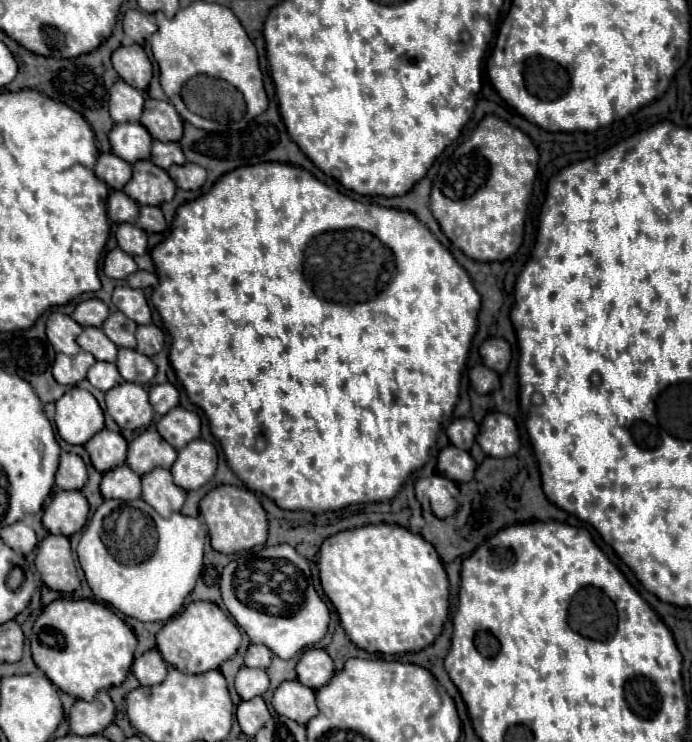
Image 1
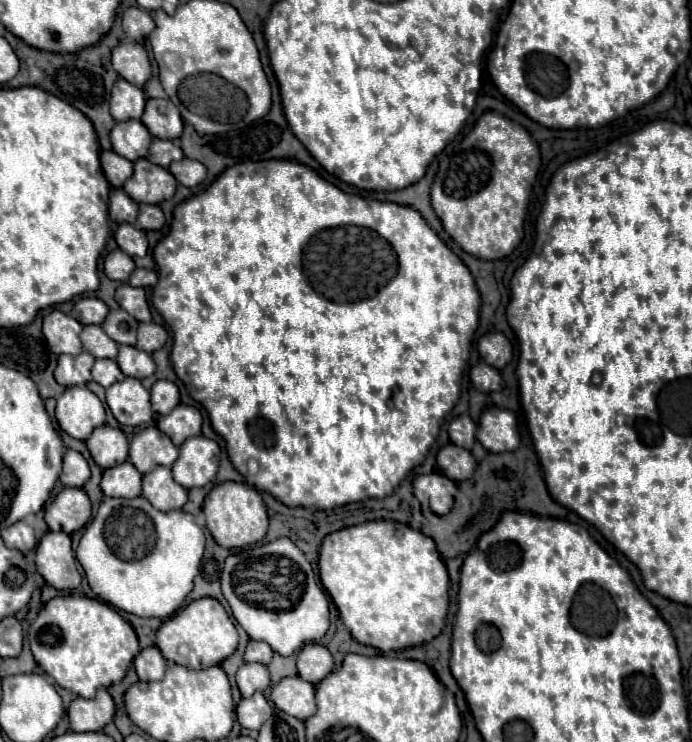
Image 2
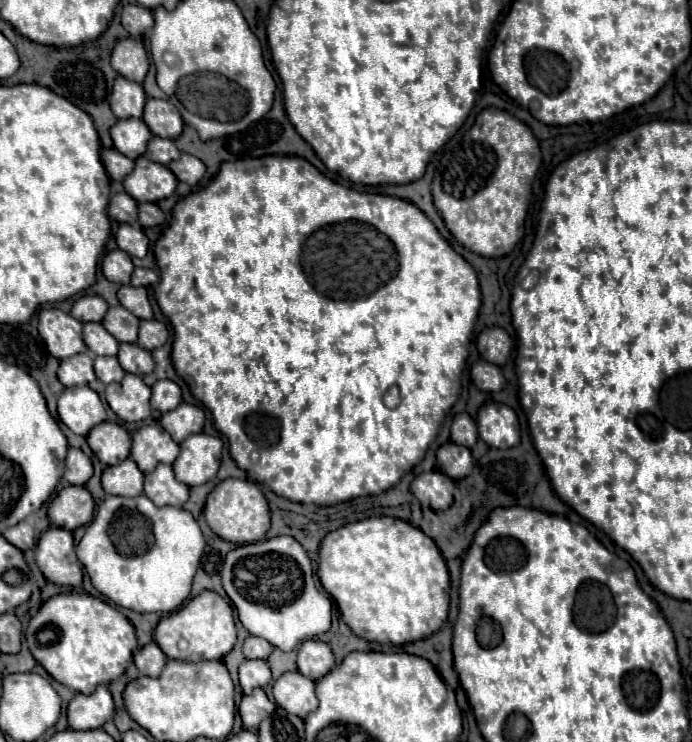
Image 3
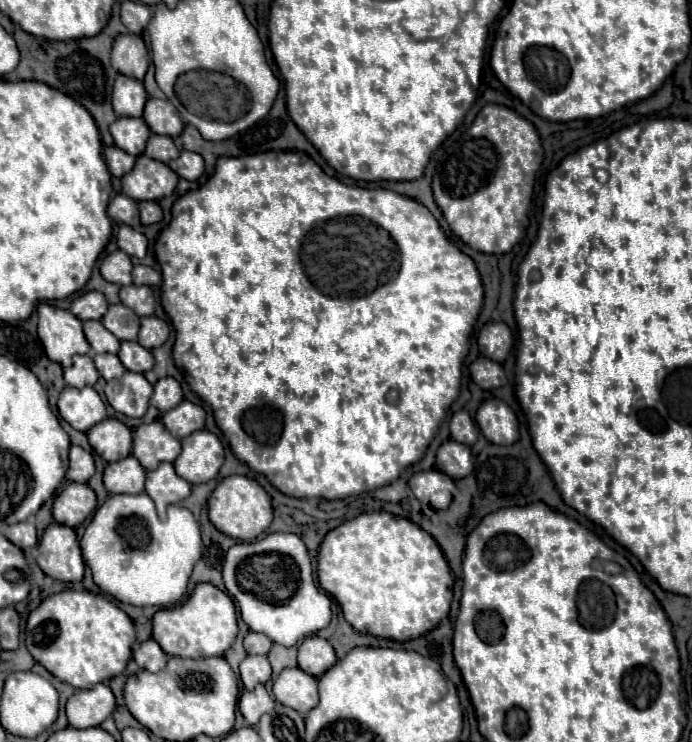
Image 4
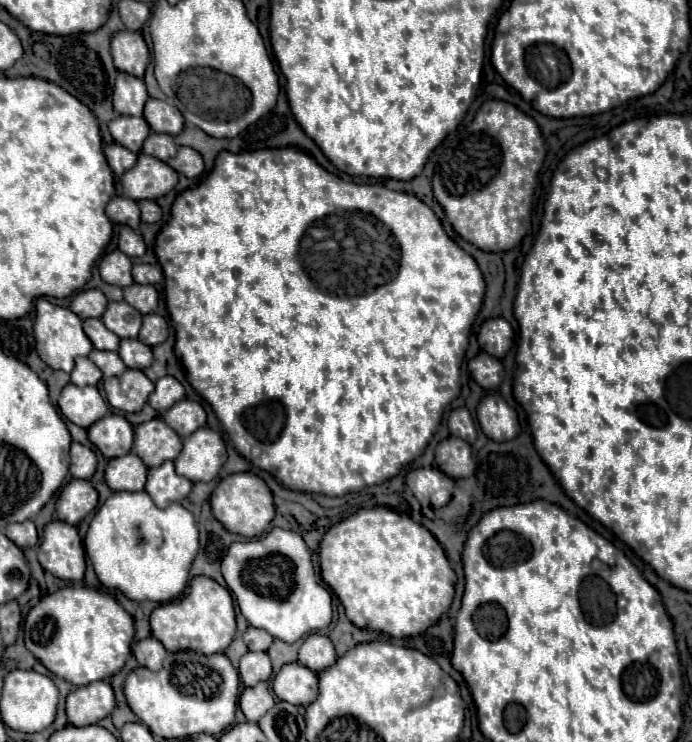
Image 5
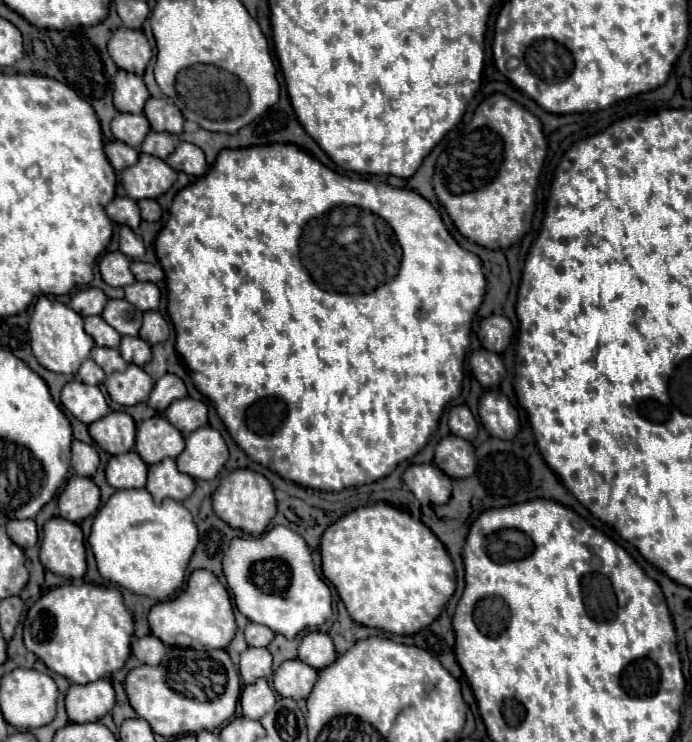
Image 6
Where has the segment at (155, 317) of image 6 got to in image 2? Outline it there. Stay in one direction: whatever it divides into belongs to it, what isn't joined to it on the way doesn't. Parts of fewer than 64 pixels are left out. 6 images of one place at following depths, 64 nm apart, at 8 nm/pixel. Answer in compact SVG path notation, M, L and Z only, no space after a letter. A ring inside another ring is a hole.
M154 322L140 324L138 326L138 344L136 344L136 348L140 348L142 352L152 354L152 352L156 352L164 346L166 338L168 338L168 334L162 326L158 326Z

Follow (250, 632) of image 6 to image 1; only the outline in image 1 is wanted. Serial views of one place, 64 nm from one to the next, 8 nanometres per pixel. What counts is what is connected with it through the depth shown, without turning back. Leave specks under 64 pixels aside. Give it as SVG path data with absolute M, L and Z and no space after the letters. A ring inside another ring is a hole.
M250 644L248 652L244 656L244 664L250 668L264 668L266 670L270 660L272 660L272 652L262 644Z

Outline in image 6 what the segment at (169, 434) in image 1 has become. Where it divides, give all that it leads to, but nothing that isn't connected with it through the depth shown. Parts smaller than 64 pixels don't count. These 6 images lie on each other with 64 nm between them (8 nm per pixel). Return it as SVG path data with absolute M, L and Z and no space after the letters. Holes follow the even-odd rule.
M182 398L182 400L174 400L168 406L166 418L174 428L178 428L184 436L188 436L196 428L208 424L208 410L206 404L200 400Z

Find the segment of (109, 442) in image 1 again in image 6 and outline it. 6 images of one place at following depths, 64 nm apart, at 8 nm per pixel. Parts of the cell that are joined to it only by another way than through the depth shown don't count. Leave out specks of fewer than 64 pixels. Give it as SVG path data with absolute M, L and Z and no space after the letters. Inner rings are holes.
M110 412L104 418L92 422L90 426L92 440L108 454L124 454L134 448L136 422L126 412Z

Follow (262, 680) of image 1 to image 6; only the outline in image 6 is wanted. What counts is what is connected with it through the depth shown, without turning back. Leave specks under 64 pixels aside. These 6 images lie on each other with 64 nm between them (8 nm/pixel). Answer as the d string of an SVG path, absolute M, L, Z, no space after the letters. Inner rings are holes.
M248 648L240 656L240 676L246 684L272 676L272 654L266 648Z

